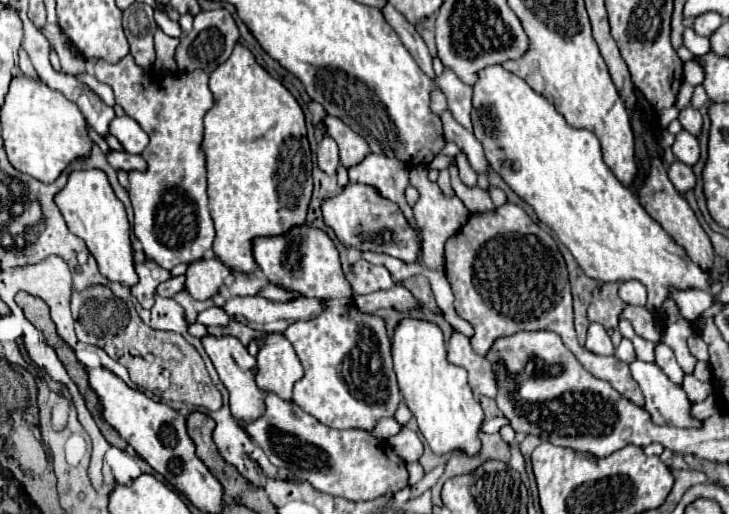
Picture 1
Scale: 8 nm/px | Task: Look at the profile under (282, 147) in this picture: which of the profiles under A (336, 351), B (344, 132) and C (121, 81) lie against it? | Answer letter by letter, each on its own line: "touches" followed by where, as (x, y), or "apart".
A: touches (269, 236)
B: apart
C: touches (206, 177)

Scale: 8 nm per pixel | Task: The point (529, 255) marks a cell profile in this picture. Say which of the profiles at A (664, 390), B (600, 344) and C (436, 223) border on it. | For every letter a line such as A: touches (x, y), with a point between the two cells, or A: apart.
A: touches (637, 384)
B: touches (596, 353)
C: touches (449, 238)

